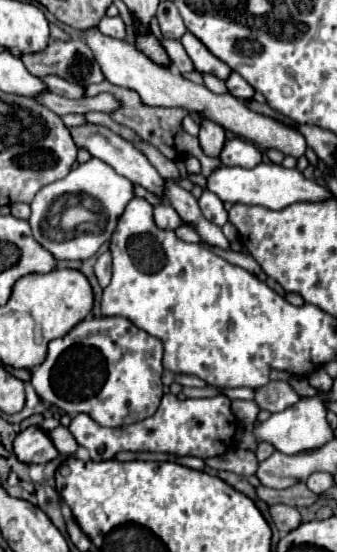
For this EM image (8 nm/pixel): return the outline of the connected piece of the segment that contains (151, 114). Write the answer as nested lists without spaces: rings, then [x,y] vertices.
[[[97,83],[97,85],[85,85],[85,97],[95,97],[99,93],[111,93],[117,101],[119,101],[119,109],[115,109],[111,115],[111,119],[123,127],[129,127],[131,131],[135,131],[139,135],[141,141],[153,145],[155,149],[159,149],[167,159],[171,161],[179,161],[179,159],[187,159],[187,157],[203,157],[203,151],[199,147],[197,137],[191,137],[183,127],[181,121],[187,115],[187,111],[183,109],[163,109],[163,107],[149,107],[145,105],[139,95],[131,89],[125,87],[115,87],[113,83]]]

